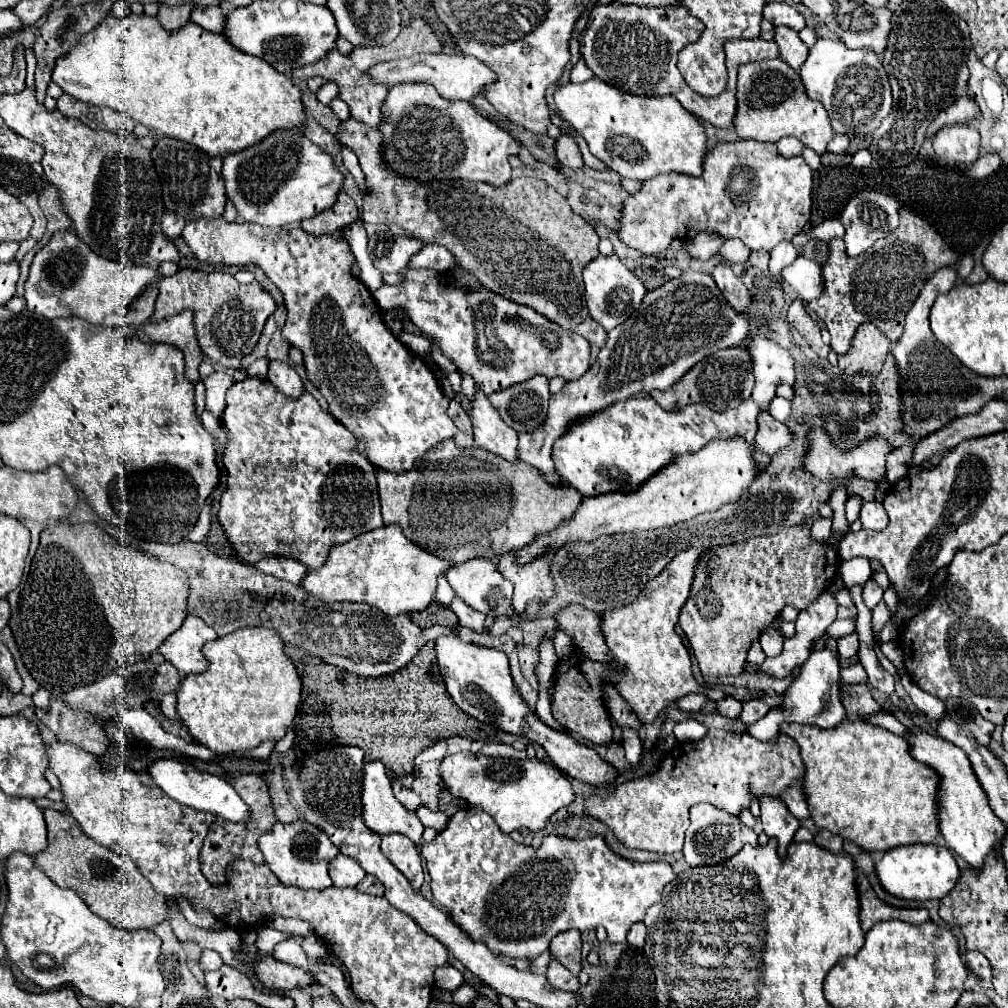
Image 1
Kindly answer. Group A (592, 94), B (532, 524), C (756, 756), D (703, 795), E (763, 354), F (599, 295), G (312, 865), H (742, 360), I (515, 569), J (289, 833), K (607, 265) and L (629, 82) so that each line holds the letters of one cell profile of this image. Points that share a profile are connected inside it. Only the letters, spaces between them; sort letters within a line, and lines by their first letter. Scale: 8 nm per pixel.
A
B
C D
E
F K
G J
H
I
L

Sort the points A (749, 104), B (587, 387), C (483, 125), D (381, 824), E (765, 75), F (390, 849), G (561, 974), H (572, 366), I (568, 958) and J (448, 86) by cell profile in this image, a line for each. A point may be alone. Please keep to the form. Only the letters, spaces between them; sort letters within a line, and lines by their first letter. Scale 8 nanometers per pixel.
A E
B
C
D
F
G
H
I
J

